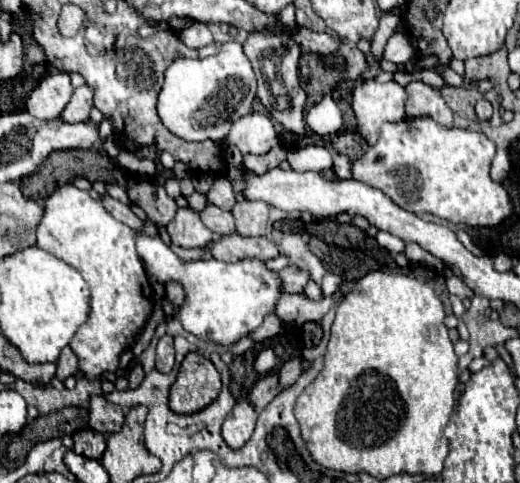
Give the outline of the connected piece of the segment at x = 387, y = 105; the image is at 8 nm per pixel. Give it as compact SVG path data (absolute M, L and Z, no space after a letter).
M366 79L356 85L352 95L352 109L358 119L358 133L374 145L384 121L404 121L406 91L396 81L380 83L376 79Z

